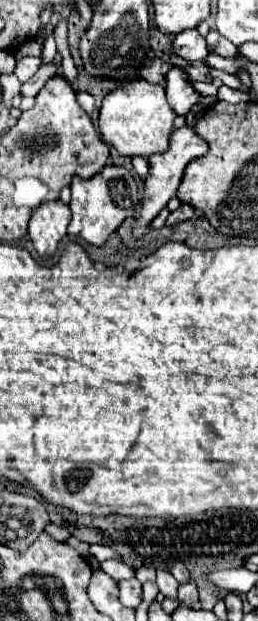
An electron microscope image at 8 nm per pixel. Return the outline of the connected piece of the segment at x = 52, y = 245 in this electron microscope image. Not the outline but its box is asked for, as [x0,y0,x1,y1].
[28,200,70,258]

